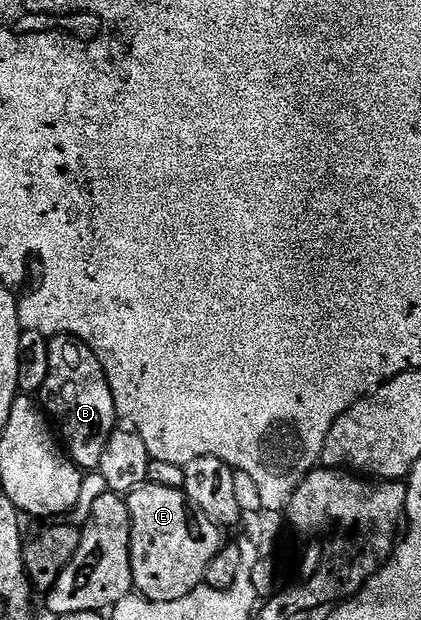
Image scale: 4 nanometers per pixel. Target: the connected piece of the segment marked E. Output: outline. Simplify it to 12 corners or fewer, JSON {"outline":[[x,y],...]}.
{"outline":[[179,488],[127,493],[132,587],[154,602],[205,583],[221,529]]}

